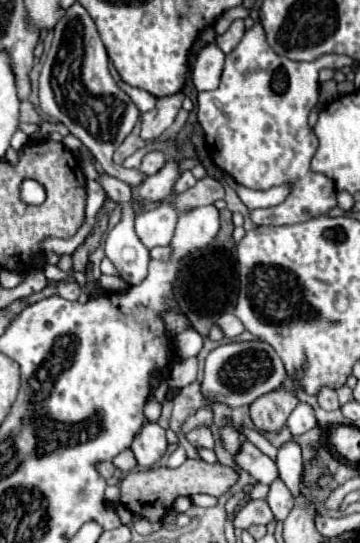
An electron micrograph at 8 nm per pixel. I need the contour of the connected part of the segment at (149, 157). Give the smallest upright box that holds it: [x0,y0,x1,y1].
[139,150,167,176]

